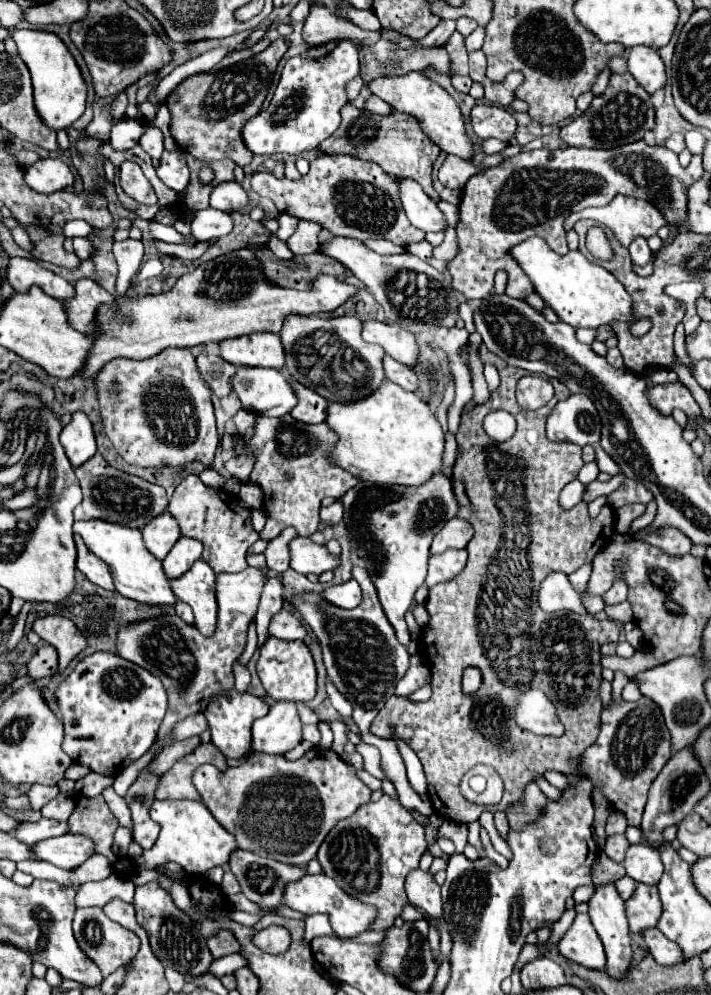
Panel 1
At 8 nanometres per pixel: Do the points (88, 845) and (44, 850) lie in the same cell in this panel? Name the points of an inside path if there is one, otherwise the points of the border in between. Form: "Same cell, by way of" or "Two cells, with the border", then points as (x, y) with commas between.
Same cell, by way of (79, 857)

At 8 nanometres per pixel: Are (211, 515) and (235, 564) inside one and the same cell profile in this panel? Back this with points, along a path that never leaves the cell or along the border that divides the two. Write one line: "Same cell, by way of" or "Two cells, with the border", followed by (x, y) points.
Same cell, by way of (233, 556)

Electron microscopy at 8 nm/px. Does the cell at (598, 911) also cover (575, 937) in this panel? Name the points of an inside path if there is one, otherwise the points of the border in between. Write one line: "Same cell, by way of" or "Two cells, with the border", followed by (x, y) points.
Two cells, with the border (588, 913), (605, 950), (605, 970)

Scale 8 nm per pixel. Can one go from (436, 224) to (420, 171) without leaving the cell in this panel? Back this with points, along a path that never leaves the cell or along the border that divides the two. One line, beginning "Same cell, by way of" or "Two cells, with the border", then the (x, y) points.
Two cells, with the border (398, 180), (412, 179), (416, 181), (421, 185), (423, 191), (438, 204)

